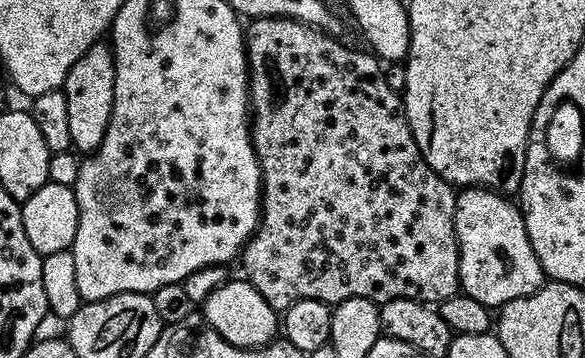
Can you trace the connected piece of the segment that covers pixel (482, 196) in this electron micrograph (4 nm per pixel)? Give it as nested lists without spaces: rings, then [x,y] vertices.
[[[463,188],[457,197],[454,229],[458,239],[461,291],[476,298],[476,302],[484,307],[497,310],[503,304],[530,296],[542,287],[544,273],[540,258],[536,258],[536,250],[532,250],[521,207],[492,188]]]

